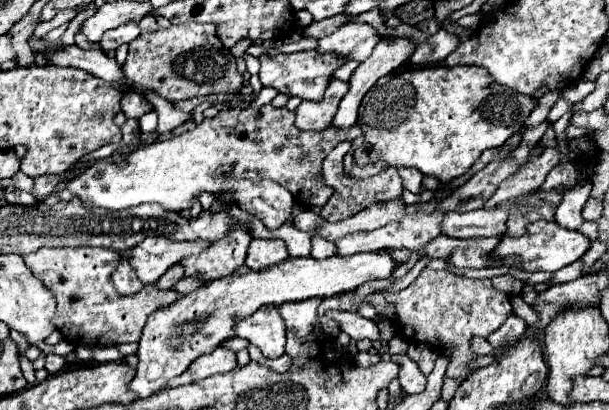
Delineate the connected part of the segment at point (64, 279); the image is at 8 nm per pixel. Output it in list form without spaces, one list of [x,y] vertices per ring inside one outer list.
[[[100,247],[82,249],[38,249],[24,255],[24,263],[44,283],[56,299],[54,325],[72,345],[100,347],[138,341],[146,319],[152,311],[176,301],[178,293],[162,291],[156,285],[144,285],[140,293],[132,297],[118,297],[112,285],[114,265],[118,265],[118,253]]]

